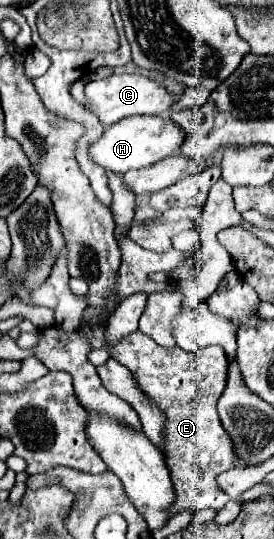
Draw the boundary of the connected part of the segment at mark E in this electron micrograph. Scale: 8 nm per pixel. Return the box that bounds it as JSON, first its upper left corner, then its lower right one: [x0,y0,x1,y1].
[79,325,235,514]

